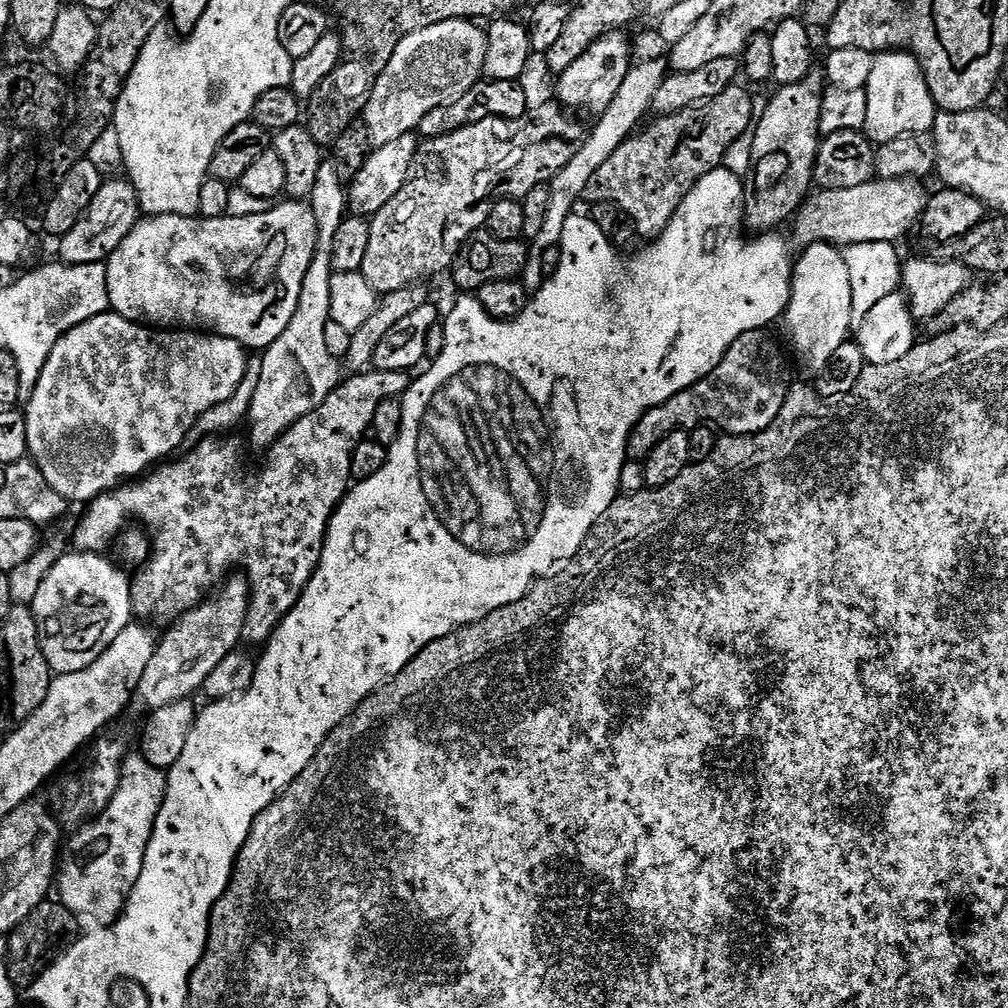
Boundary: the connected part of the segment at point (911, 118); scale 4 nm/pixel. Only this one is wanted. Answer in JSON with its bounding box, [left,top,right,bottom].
[863,50,938,145]

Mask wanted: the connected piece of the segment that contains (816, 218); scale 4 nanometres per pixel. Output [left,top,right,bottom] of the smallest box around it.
[790,178,929,250]

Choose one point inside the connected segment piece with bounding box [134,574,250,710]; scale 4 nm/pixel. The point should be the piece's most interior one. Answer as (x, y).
(183, 659)

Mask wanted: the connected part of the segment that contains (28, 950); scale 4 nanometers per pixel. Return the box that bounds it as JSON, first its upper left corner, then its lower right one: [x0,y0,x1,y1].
[7,902,82,985]

